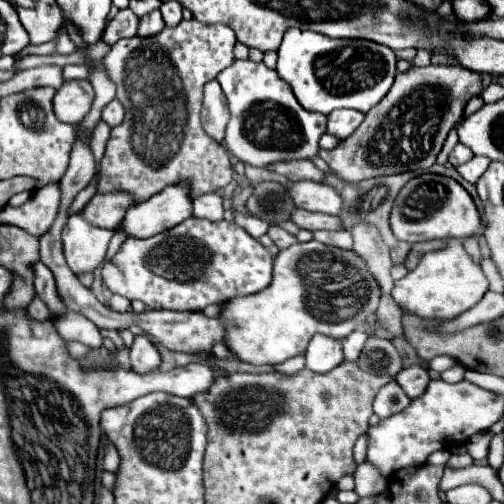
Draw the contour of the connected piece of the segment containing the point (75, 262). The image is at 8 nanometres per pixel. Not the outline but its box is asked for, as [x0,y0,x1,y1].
[63,214,113,274]

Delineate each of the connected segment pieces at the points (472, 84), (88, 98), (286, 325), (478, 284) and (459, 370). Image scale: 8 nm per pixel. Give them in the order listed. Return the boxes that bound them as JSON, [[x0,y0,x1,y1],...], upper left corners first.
[[319,66,491,182],[53,80,93,126],[219,240,381,366],[391,238,489,318],[441,362,466,383]]

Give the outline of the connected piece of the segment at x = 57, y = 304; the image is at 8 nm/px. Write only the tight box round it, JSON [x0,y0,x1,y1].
[31,260,67,318]

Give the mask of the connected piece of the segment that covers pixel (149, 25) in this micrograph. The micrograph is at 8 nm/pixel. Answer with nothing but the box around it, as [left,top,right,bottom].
[137,10,165,38]

